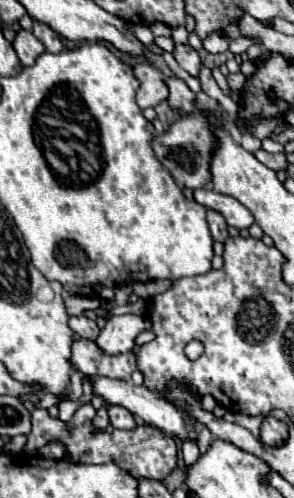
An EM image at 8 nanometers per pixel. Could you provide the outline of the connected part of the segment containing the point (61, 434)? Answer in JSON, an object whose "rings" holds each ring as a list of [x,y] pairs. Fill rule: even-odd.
{"rings":[[[91,402],[81,404],[75,412],[75,416],[71,418],[71,422],[61,422],[58,417],[51,417],[47,414],[47,410],[39,408],[33,410],[31,414],[31,434],[27,436],[27,444],[23,448],[23,452],[29,450],[39,450],[41,446],[45,446],[51,440],[59,440],[67,446],[67,458],[71,462],[77,464],[107,464],[113,462],[119,468],[131,472],[133,476],[139,478],[155,478],[155,480],[163,480],[175,466],[177,466],[177,446],[173,442],[173,438],[165,432],[161,432],[155,426],[137,426],[133,430],[115,430],[111,434],[97,434],[93,436],[91,432],[95,430],[91,426],[91,418],[95,416],[95,408]]]}

